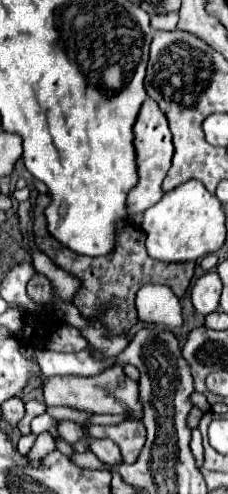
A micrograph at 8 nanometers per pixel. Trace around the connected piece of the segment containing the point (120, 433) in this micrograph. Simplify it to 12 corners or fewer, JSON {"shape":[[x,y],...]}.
{"shape":[[141,421],[89,425],[91,437],[107,437],[135,463],[145,443]]}

